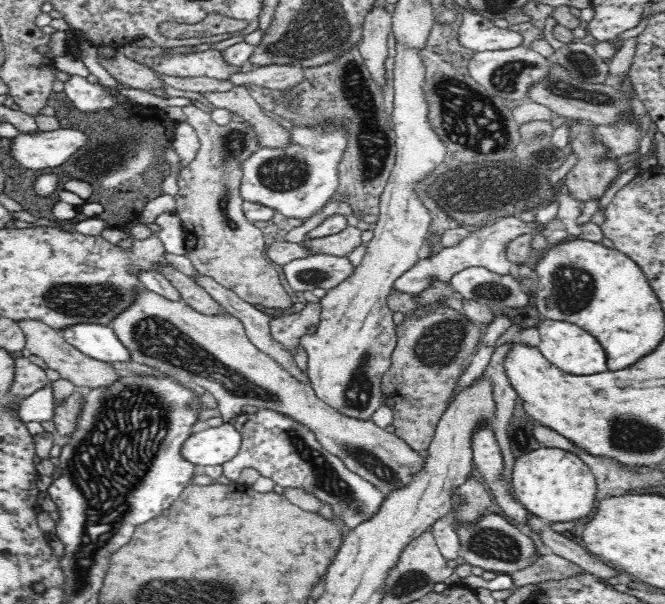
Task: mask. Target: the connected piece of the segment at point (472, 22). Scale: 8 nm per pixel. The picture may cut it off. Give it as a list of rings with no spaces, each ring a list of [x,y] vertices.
[[[462,10],[463,20],[458,30],[458,41],[474,52],[508,50],[522,44],[522,34],[496,27],[483,16]]]

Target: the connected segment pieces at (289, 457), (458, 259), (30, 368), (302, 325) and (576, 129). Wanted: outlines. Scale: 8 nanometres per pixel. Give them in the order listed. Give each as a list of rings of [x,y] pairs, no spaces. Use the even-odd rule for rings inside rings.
[[[258,408],[252,415],[239,414],[230,423],[242,433],[238,454],[222,465],[222,475],[232,482],[238,482],[238,476],[245,469],[254,469],[284,488],[303,488],[314,494],[320,504],[330,504],[332,514],[340,517],[344,528],[349,529],[372,518],[384,502],[386,493],[348,471],[340,458],[323,448],[315,434],[292,418],[267,408]]]
[[[518,216],[502,217],[496,223],[489,223],[482,229],[470,232],[456,246],[442,247],[440,251],[430,254],[428,258],[420,259],[410,270],[395,280],[393,290],[403,292],[403,294],[418,295],[436,279],[450,284],[454,274],[470,267],[488,269],[502,276],[513,274],[515,264],[510,262],[505,255],[507,242],[510,242],[516,235],[531,234],[531,230],[538,225],[537,222],[524,222]]]
[[[20,354],[15,355],[14,382],[9,391],[11,397],[26,398],[38,392],[40,388],[44,388],[50,382],[44,371],[29,358],[24,358]]]
[[[320,302],[305,303],[305,308],[283,317],[272,317],[270,320],[270,335],[272,341],[282,344],[282,347],[294,356],[301,346],[301,339],[309,335],[311,326],[320,323]]]
[[[579,121],[575,123],[569,132],[569,138],[571,142],[571,152],[574,152],[577,156],[577,163],[563,178],[561,184],[563,189],[569,190],[570,197],[579,200],[587,201],[592,199],[599,199],[603,196],[608,188],[608,184],[614,182],[613,180],[620,176],[619,166],[617,163],[618,158],[609,160],[605,158],[605,152],[607,148],[603,144],[593,140],[593,129],[596,128],[594,124],[589,122]]]

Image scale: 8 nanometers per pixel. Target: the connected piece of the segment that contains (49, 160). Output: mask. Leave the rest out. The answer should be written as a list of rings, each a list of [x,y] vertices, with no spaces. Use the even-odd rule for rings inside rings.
[[[62,127],[56,130],[38,131],[37,133],[30,134],[19,133],[11,141],[10,154],[18,164],[21,164],[24,168],[30,168],[30,170],[54,168],[54,166],[64,164],[71,154],[82,148],[87,142],[86,136],[86,133]]]

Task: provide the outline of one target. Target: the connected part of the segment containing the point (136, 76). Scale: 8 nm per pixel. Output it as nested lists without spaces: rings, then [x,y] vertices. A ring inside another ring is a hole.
[[[117,46],[114,49],[116,52],[113,57],[102,57],[99,61],[115,80],[140,90],[163,88],[166,85],[150,67],[126,57],[117,50]]]

